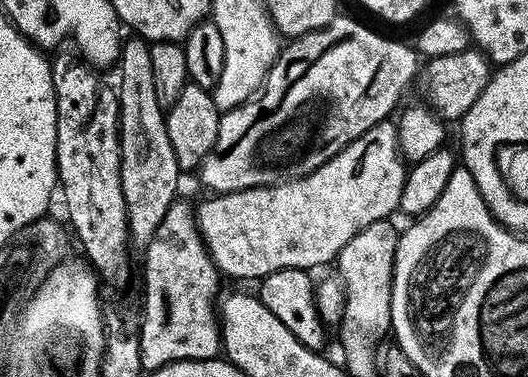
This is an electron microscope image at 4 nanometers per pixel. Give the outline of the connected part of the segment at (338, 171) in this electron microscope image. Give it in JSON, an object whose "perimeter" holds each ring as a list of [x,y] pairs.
{"perimeter":[[[387,120],[364,132],[364,136],[304,178],[213,195],[212,199],[197,205],[195,221],[210,258],[225,277],[261,280],[280,270],[309,271],[320,264],[333,263],[348,240],[368,228],[368,224],[387,221],[390,213],[398,210],[407,181],[408,166],[398,144],[398,127]]]}

